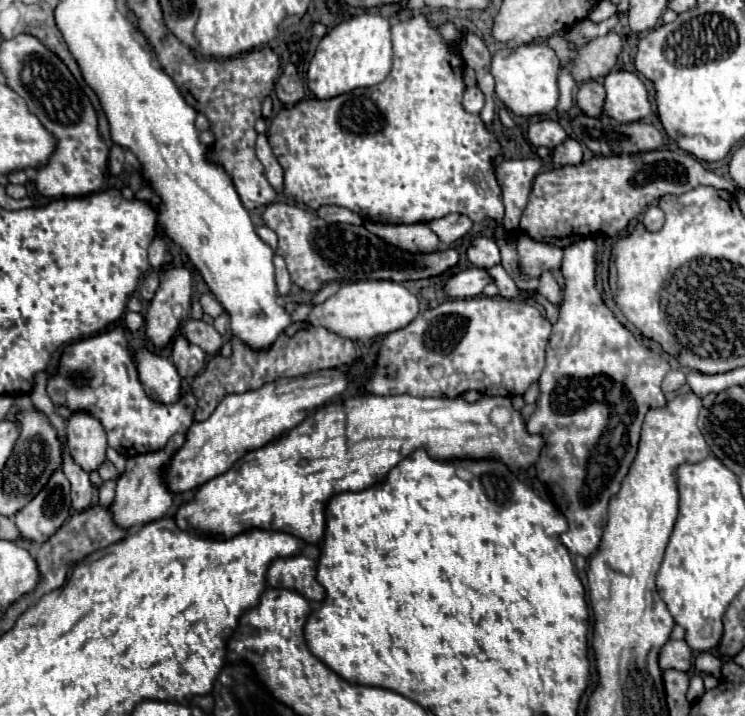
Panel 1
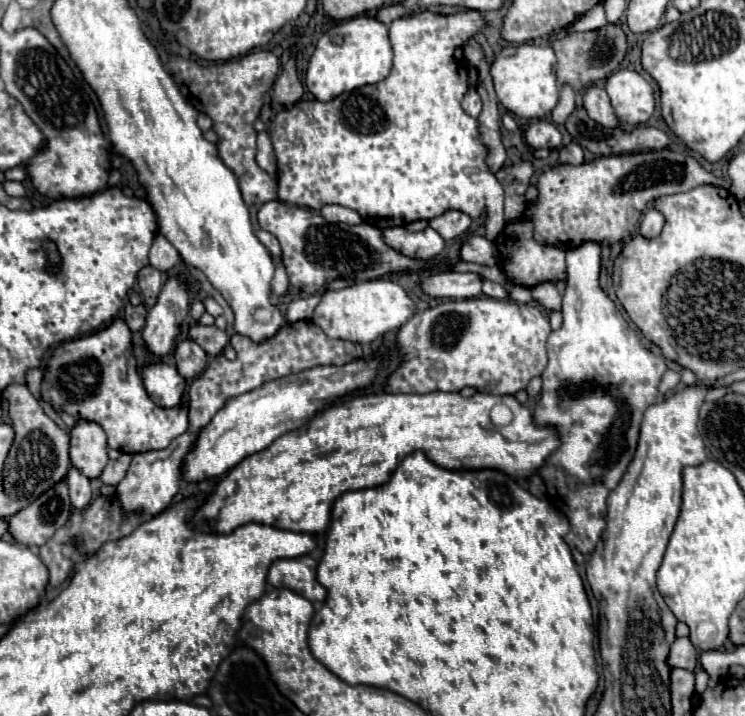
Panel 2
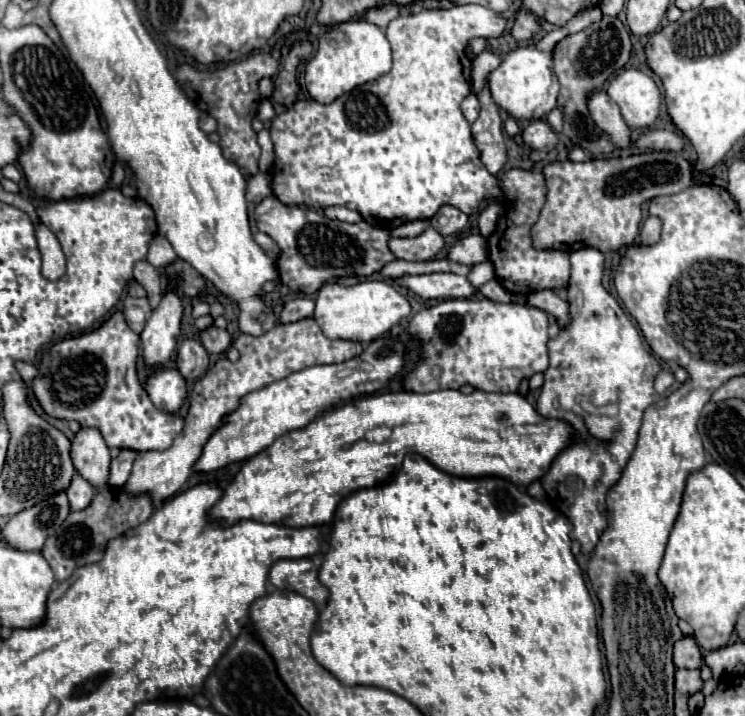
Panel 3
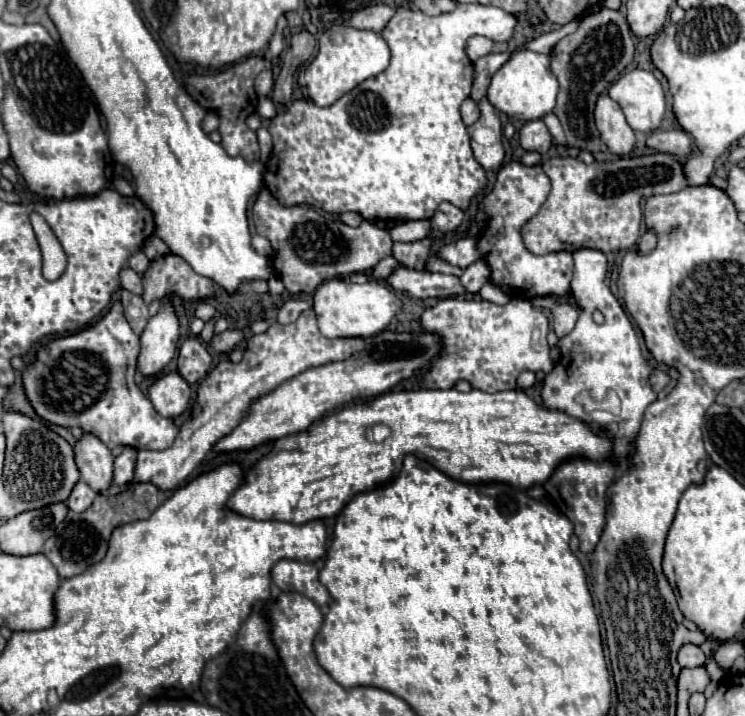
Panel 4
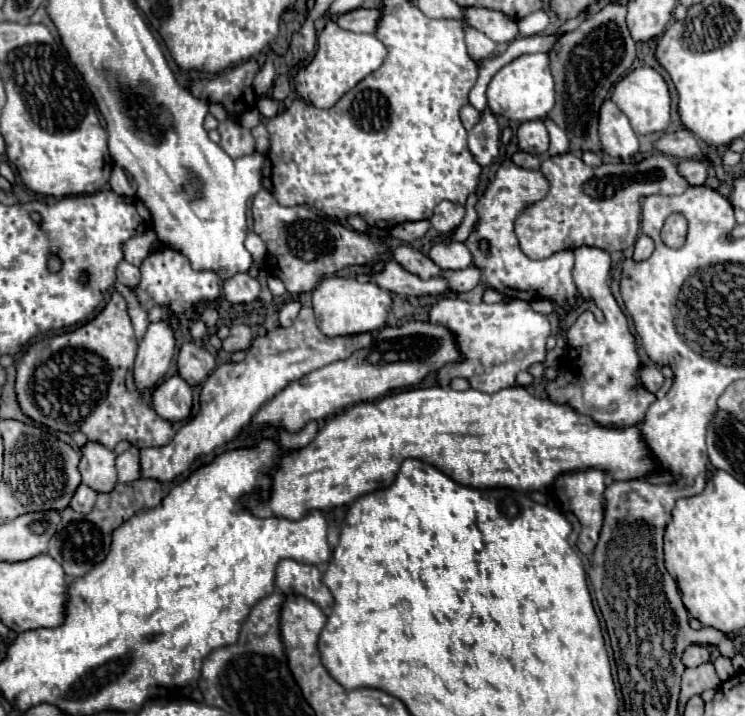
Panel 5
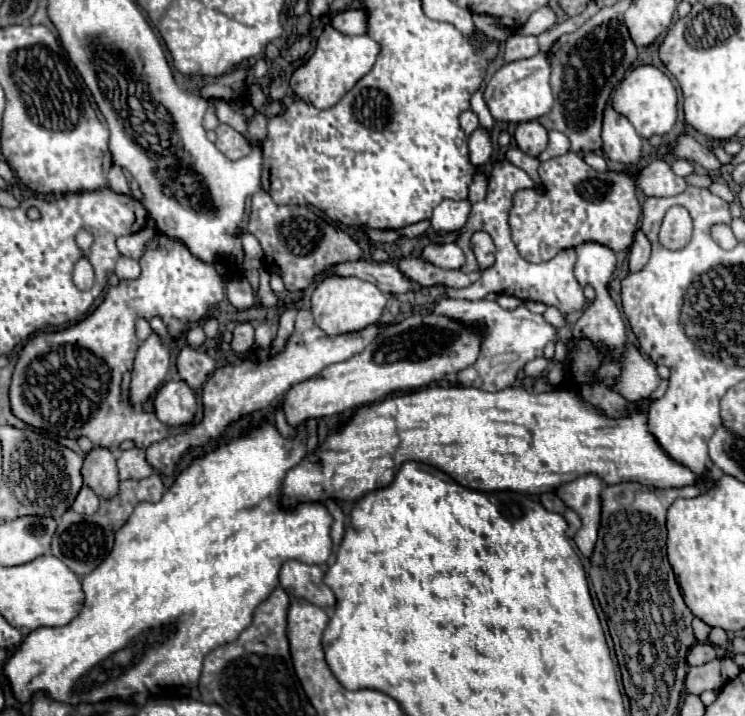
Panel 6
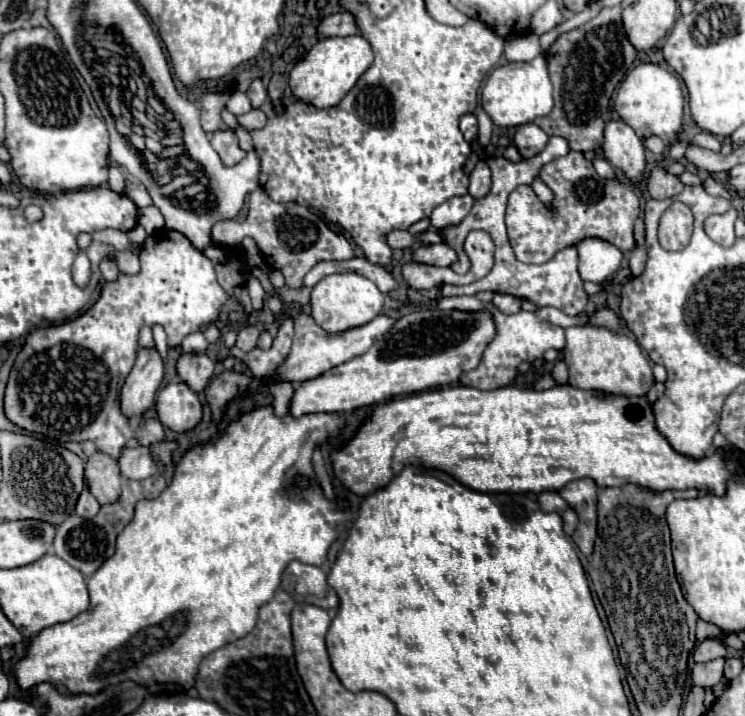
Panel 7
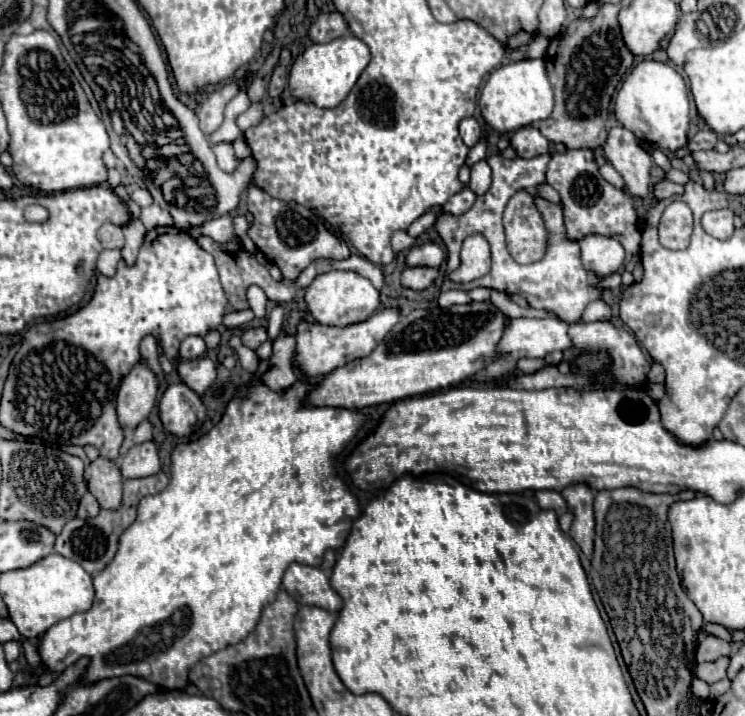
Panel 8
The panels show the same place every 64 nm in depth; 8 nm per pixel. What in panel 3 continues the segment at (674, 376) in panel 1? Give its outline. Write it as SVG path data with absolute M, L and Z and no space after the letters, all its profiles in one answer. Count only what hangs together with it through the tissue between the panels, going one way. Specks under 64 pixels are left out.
M662 370L662 372L656 376L656 380L654 380L654 388L656 388L656 392L658 392L658 394L662 394L662 392L666 392L666 388L668 388L672 382L674 382L672 372Z

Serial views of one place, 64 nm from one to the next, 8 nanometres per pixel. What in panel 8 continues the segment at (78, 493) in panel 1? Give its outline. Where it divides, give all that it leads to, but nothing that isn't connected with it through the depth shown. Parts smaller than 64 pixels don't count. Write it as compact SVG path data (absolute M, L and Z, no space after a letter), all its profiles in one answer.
M86 492L86 494L84 494L84 498L80 500L80 506L78 506L78 516L80 516L80 518L84 518L84 520L88 520L88 518L96 516L98 512L100 512L100 506L98 506L96 498L94 498L90 492Z

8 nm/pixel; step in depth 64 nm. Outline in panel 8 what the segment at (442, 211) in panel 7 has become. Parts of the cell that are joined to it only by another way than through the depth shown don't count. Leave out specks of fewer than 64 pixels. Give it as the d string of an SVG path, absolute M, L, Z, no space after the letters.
M466 186L466 188L460 190L456 196L452 196L452 198L448 200L448 204L442 206L442 210L444 210L444 212L450 212L450 214L462 214L462 212L466 212L466 210L472 208L474 200L476 200L476 194Z

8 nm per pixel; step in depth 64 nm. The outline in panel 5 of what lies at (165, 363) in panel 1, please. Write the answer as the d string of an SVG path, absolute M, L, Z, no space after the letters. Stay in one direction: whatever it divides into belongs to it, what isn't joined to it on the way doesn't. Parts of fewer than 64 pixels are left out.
M170 376L152 392L152 406L168 422L186 420L192 410L192 388L180 376Z

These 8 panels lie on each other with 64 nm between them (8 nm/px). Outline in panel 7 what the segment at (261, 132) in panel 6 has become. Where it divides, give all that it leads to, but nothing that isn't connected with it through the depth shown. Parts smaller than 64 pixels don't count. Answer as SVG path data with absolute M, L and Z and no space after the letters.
M252 108L250 112L238 116L236 120L238 120L238 124L240 124L242 128L250 128L250 130L254 130L254 128L264 128L264 124L266 124L266 116L264 116L264 112L262 112L260 108Z

